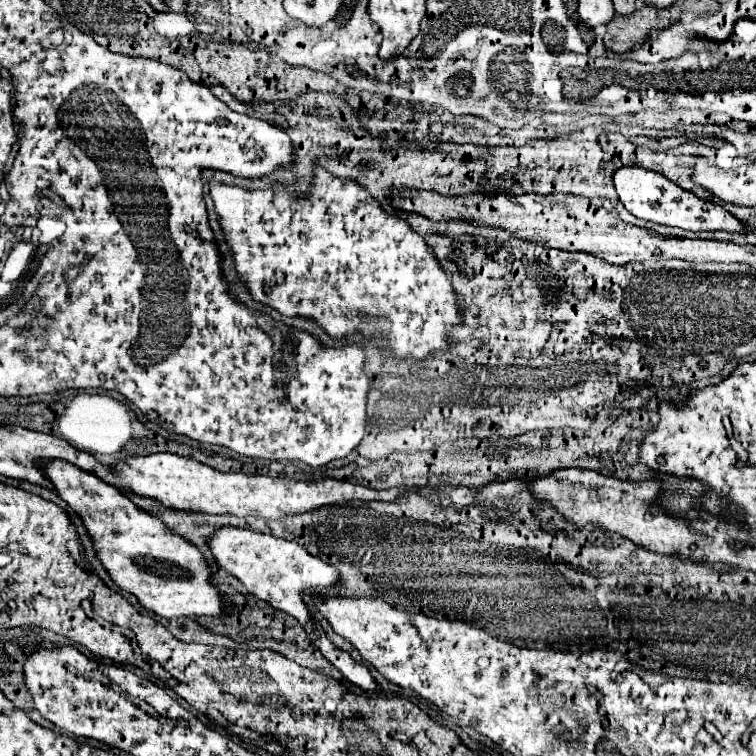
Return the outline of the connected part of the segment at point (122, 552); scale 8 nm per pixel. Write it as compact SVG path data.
M44 461L44 473L46 477L54 483L56 493L70 505L74 507L88 529L88 533L94 539L94 547L98 551L98 559L104 563L108 569L112 581L138 597L142 607L154 611L156 615L164 619L180 619L180 617L222 617L224 609L224 593L210 583L208 577L208 563L206 557L200 553L196 545L190 541L184 541L178 533L172 533L158 517L150 515L148 511L140 509L130 497L120 493L116 487L100 481L96 475L66 463L66 461Z

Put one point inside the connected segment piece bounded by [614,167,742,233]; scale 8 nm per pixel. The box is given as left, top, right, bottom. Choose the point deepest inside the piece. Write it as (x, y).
(647, 195)

